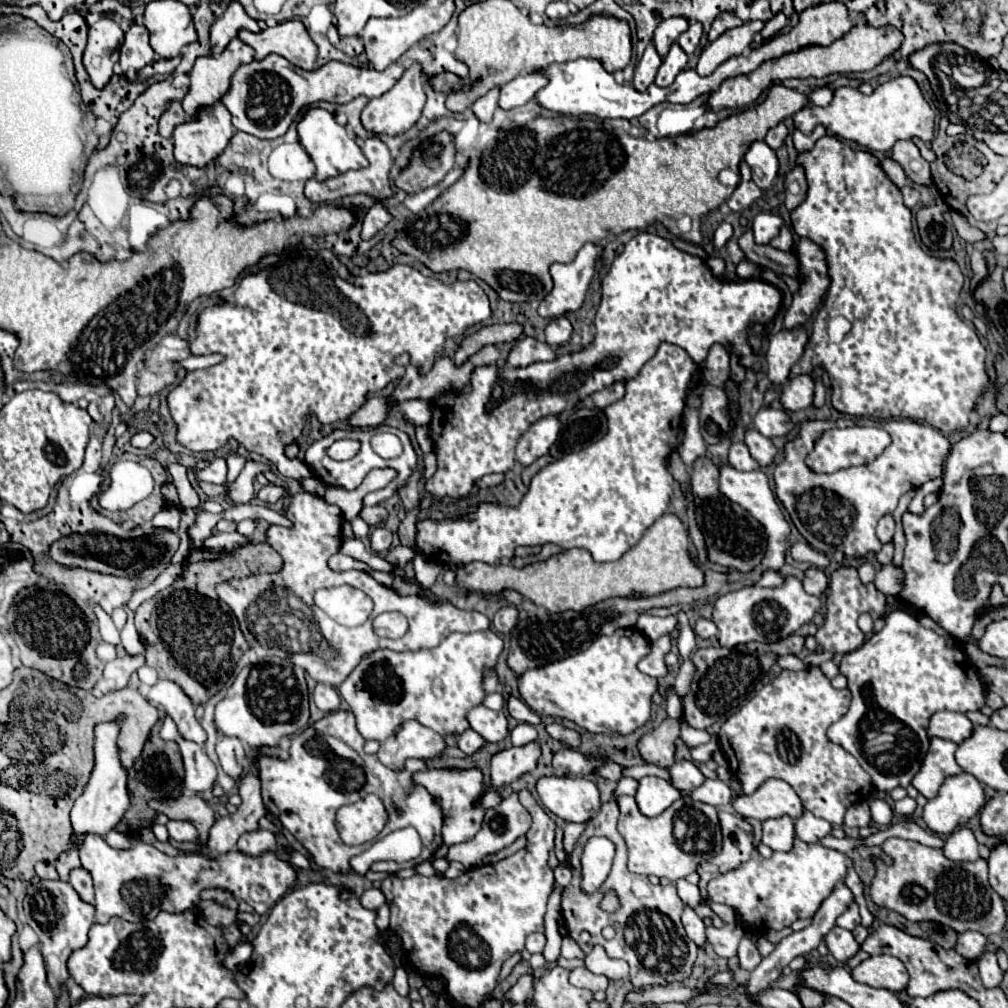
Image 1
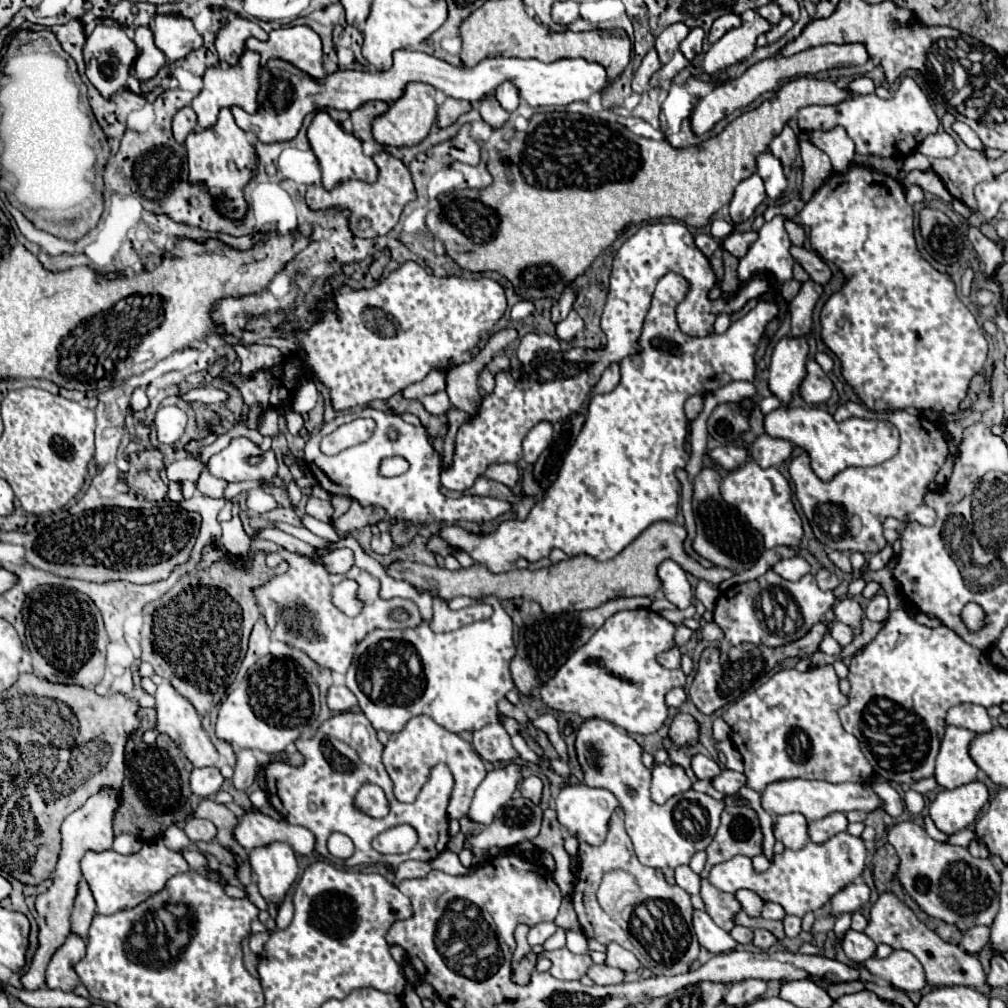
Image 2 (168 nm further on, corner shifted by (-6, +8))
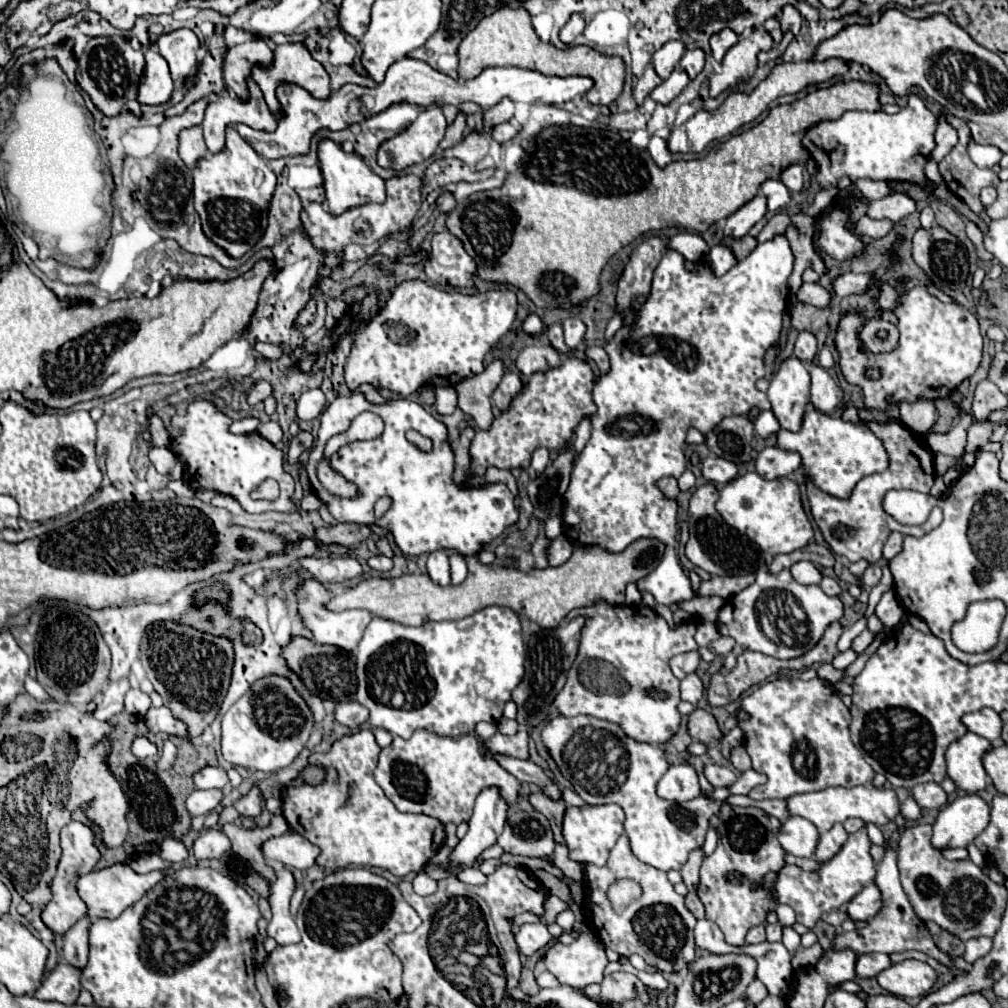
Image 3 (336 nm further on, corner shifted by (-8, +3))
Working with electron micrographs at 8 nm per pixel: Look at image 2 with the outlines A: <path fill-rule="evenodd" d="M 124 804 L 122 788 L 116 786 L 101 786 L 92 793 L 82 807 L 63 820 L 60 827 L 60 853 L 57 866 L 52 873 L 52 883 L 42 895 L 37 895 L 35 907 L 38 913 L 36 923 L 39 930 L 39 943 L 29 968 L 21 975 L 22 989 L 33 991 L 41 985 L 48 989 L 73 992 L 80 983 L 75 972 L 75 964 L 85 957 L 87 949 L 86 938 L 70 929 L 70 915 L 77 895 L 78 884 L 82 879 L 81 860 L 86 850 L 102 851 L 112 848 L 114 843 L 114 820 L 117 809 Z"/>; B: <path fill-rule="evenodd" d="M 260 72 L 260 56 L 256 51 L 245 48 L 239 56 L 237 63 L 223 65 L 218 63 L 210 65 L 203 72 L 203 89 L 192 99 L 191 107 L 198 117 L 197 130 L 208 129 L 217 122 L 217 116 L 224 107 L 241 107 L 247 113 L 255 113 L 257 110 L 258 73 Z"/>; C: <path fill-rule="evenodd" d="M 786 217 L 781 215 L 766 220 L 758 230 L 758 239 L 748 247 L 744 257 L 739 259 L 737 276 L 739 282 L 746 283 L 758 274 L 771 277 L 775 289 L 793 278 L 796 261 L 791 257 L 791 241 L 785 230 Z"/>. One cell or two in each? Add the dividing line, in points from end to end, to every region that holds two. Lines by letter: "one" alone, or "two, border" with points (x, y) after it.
A: two, border (71, 930), (52, 953), (46, 964), (46, 984)
B: one
C: one

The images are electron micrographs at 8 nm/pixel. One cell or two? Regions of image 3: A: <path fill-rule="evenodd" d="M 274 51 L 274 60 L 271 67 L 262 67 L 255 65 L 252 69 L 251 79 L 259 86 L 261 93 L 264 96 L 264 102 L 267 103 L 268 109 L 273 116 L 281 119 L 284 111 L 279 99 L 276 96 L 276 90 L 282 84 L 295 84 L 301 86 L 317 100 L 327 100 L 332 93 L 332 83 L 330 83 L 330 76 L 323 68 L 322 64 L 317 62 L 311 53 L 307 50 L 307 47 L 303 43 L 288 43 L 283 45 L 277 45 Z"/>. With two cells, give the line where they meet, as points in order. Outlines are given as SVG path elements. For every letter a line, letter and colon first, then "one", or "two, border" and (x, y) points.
A: one

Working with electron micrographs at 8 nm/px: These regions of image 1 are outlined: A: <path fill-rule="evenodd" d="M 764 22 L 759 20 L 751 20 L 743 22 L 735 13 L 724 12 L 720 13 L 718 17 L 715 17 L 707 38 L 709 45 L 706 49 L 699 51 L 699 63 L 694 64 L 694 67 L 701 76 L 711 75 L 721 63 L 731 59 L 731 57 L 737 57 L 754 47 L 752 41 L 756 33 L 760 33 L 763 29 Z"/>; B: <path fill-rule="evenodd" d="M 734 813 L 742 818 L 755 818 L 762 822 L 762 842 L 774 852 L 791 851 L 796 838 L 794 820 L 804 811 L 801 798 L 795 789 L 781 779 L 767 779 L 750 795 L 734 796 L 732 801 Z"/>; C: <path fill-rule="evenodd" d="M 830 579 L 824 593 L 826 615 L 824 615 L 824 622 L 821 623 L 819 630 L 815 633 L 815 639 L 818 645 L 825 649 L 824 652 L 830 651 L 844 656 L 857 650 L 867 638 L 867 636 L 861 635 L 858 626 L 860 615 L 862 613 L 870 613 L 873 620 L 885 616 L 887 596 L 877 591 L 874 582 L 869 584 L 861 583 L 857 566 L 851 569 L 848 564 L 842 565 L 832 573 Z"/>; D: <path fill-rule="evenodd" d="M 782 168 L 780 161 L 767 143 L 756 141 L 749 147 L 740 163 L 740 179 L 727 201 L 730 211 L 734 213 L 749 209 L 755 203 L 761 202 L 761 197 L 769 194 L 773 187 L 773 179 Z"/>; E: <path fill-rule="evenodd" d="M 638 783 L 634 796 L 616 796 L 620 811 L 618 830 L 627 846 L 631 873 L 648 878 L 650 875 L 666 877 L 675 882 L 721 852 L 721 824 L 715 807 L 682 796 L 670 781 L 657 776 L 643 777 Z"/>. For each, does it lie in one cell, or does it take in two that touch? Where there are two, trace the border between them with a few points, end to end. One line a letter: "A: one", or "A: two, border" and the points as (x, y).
A: two, border (744, 22), (722, 32), (710, 42)
B: two, border (793, 820), (785, 814), (761, 821)
C: one
D: two, border (744, 162), (750, 169), (752, 180), (766, 193)
E: two, border (634, 796), (633, 799), (636, 805), (647, 816), (657, 816), (671, 803), (681, 797)

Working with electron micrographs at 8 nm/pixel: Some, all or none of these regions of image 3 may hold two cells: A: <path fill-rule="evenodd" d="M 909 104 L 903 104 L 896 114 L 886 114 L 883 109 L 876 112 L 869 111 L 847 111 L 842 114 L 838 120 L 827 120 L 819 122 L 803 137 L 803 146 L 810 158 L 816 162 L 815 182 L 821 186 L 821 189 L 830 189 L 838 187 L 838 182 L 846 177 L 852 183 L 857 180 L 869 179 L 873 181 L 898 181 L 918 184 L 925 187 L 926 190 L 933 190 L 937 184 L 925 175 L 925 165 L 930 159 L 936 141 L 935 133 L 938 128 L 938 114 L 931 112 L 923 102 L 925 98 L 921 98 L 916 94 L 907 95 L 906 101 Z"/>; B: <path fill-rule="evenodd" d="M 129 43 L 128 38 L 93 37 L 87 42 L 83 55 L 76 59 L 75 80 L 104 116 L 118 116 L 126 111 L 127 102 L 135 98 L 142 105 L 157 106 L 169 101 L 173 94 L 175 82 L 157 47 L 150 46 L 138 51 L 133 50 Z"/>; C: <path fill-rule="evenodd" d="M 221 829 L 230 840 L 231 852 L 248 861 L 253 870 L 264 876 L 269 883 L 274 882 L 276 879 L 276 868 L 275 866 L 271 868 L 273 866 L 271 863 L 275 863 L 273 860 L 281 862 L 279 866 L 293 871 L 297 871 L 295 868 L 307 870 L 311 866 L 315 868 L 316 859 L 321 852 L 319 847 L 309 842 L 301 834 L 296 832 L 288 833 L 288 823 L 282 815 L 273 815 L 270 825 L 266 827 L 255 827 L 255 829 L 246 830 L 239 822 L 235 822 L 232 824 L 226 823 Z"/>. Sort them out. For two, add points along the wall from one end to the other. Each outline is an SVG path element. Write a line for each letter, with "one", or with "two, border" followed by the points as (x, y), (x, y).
A: one
B: two, border (144, 51), (145, 63), (138, 83), (137, 98)
C: two, border (287, 833), (283, 832), (271, 836), (261, 846), (262, 854), (271, 862)

